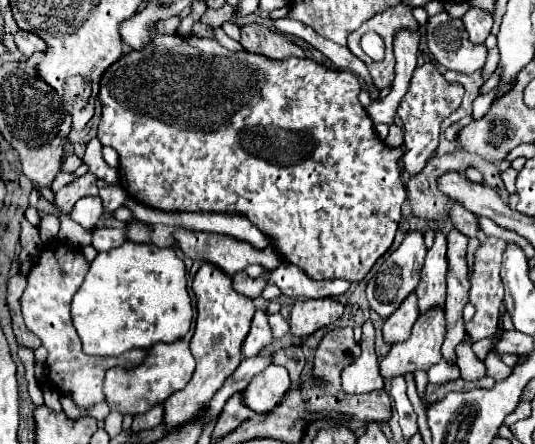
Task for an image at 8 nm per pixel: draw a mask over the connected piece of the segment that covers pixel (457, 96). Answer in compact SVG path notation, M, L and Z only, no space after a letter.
M435 62L423 64L413 72L407 94L401 98L399 104L399 118L403 120L403 128L405 128L403 168L409 176L419 174L425 168L425 164L435 156L435 150L439 146L441 122L459 108L461 98L463 98L463 86L457 82L447 82L435 68Z

